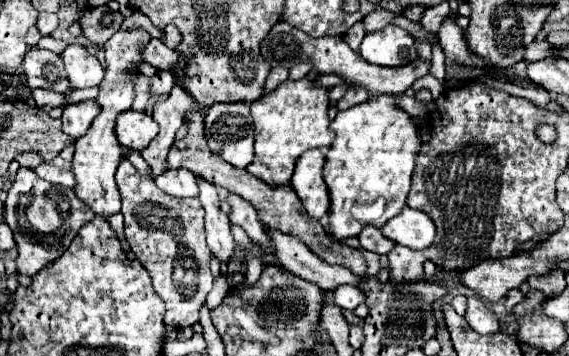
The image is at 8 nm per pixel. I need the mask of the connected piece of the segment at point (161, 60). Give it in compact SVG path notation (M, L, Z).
M152 38L146 46L144 46L144 60L152 62L154 68L168 68L172 70L176 62L184 64L184 58L180 58L180 54L176 50L170 50L162 40Z

